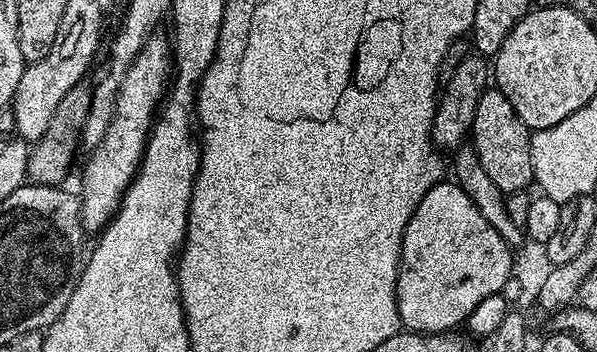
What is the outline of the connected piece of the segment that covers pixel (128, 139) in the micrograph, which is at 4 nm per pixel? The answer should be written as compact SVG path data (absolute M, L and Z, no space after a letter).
M152 35L120 79L115 114L112 115L104 137L90 150L91 158L83 169L83 193L81 192L79 206L84 234L98 234L107 226L107 222L115 215L119 198L131 186L131 181L139 170L139 162L143 159L151 123L169 88L170 69L171 47L168 38Z

